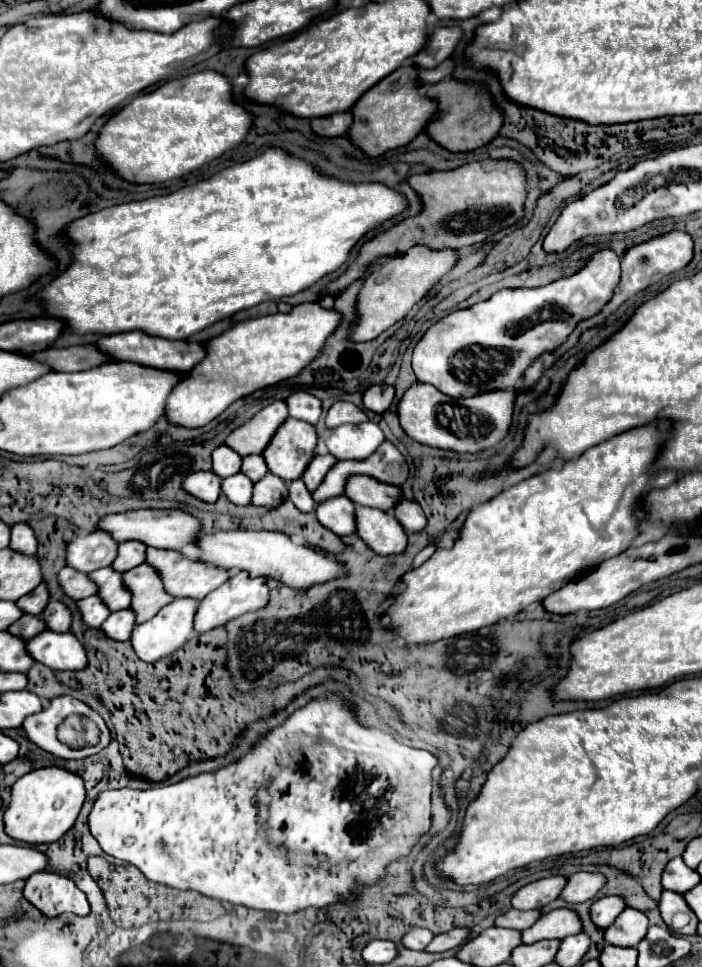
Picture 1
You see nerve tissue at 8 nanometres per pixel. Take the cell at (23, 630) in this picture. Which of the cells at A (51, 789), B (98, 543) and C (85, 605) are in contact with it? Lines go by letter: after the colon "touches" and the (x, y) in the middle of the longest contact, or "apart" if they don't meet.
A: apart
B: apart
C: apart

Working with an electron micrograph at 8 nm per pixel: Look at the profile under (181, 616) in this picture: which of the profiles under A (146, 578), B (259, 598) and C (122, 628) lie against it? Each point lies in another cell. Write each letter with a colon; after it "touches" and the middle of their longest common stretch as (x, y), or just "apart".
A: touches (156, 613)
B: touches (194, 617)
C: touches (130, 631)

